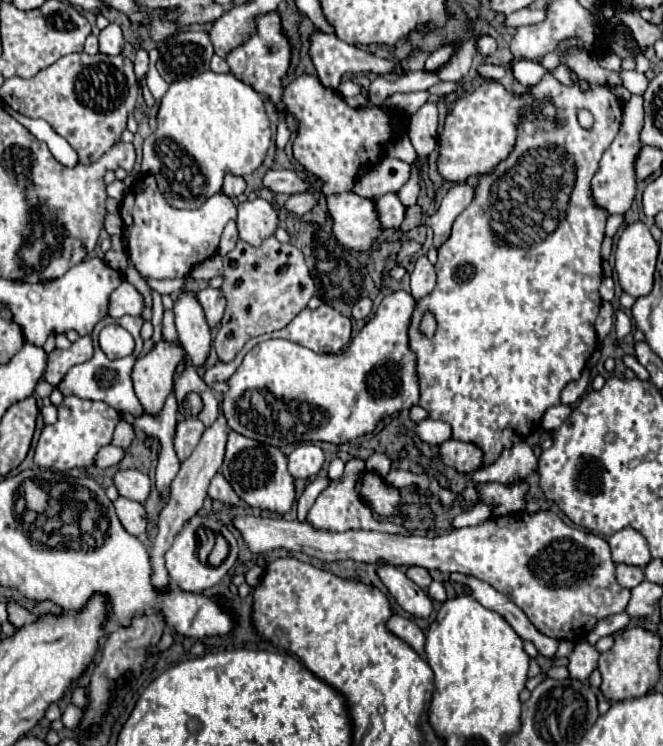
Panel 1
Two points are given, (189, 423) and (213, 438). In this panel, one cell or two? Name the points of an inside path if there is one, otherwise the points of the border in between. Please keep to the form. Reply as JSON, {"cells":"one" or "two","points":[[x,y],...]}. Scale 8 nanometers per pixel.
{"cells":"two","points":[[180,463],[191,456],[206,428]]}

